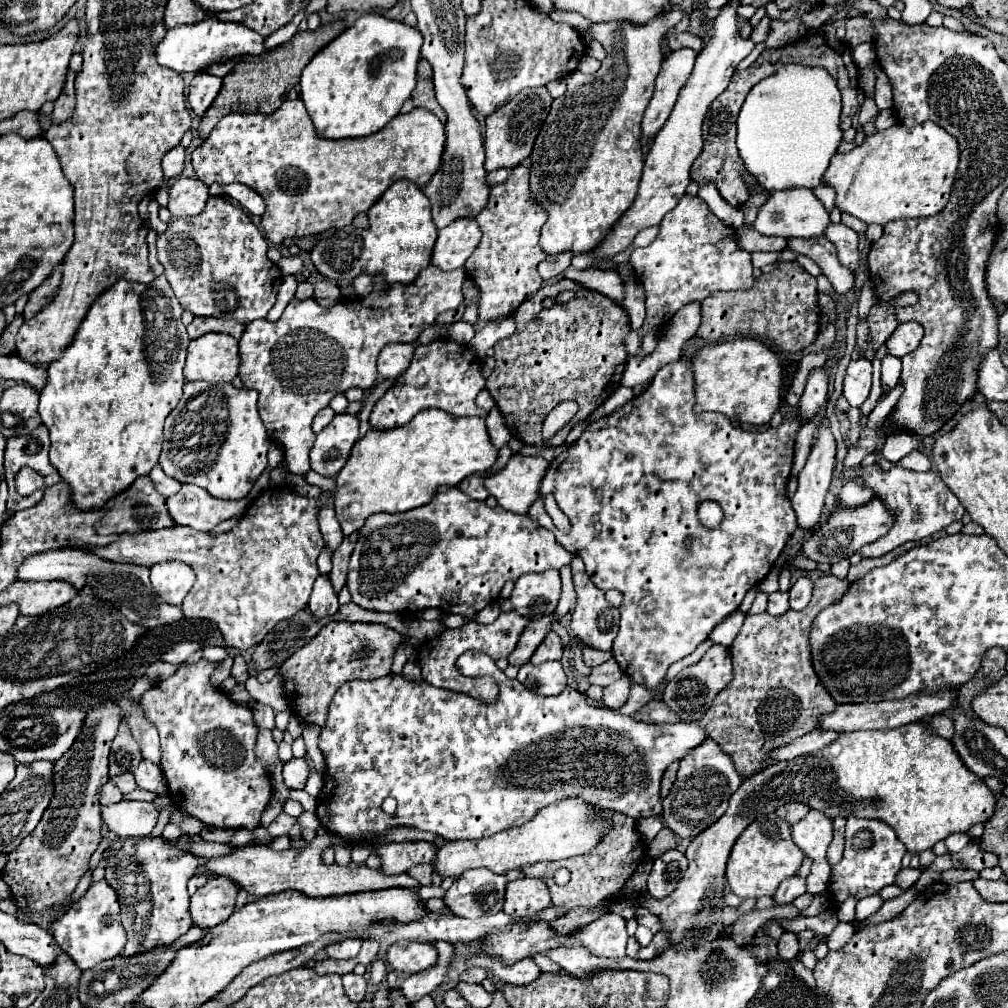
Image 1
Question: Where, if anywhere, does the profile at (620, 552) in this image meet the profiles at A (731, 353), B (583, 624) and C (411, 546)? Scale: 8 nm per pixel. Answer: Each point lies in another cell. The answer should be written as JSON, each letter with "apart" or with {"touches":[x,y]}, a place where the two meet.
{"A":{"touches":[694,400]},"B":{"touches":[587,572]},"C":{"touches":[550,532]}}

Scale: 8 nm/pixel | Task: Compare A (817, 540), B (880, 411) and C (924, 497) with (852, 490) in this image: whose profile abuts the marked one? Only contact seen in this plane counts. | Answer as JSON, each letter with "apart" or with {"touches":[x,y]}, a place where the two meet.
{"A":{"touches":[853,506]},"B":"apart","C":{"touches":[865,485]}}

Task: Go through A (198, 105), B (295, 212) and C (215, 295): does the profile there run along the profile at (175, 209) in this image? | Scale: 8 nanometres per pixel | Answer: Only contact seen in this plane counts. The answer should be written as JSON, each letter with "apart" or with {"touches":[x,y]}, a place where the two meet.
{"A":"apart","B":{"touches":[202,181]},"C":{"touches":[193,216]}}

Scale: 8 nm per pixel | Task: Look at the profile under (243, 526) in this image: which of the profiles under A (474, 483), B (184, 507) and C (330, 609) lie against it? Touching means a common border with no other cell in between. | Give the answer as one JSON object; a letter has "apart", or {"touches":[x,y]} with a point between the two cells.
{"A":"apart","B":{"touches":[193,528]},"C":{"touches":[311,591]}}

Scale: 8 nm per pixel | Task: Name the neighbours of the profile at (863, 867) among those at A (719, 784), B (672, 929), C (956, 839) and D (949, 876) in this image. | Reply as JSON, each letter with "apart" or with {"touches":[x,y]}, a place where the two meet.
{"A":"apart","B":{"touches":[886,824]},"C":"apart","D":"apart"}

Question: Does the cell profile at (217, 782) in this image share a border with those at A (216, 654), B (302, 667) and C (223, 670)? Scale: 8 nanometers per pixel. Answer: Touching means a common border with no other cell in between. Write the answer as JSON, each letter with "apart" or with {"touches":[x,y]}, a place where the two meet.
{"A":{"touches":[209,660]},"B":"apart","C":{"touches":[211,674]}}

